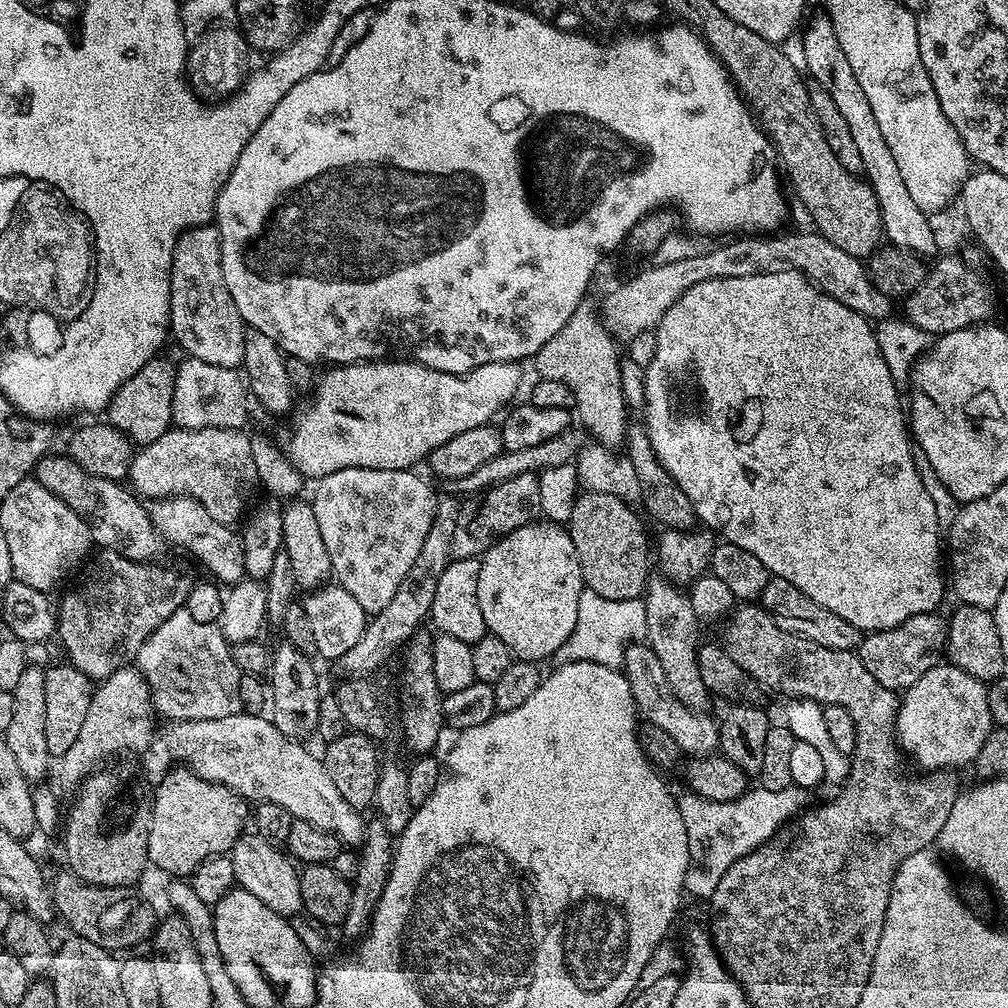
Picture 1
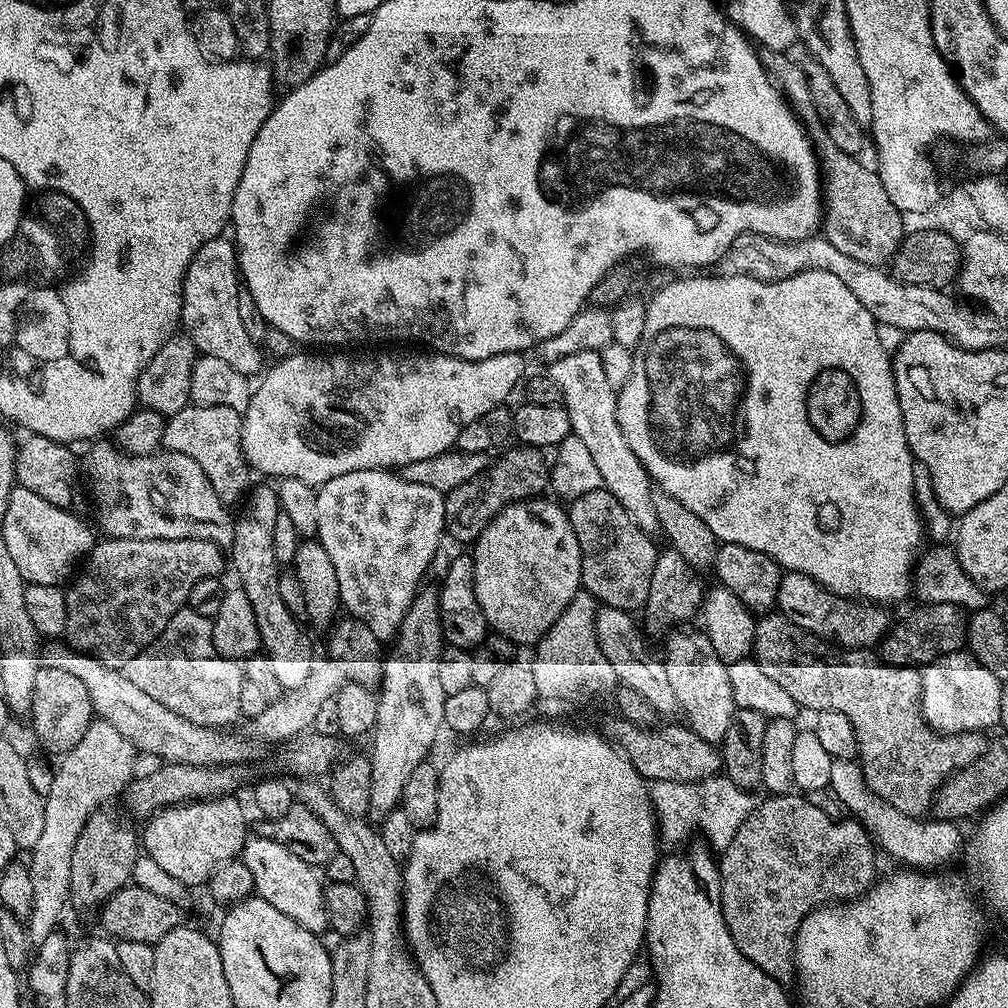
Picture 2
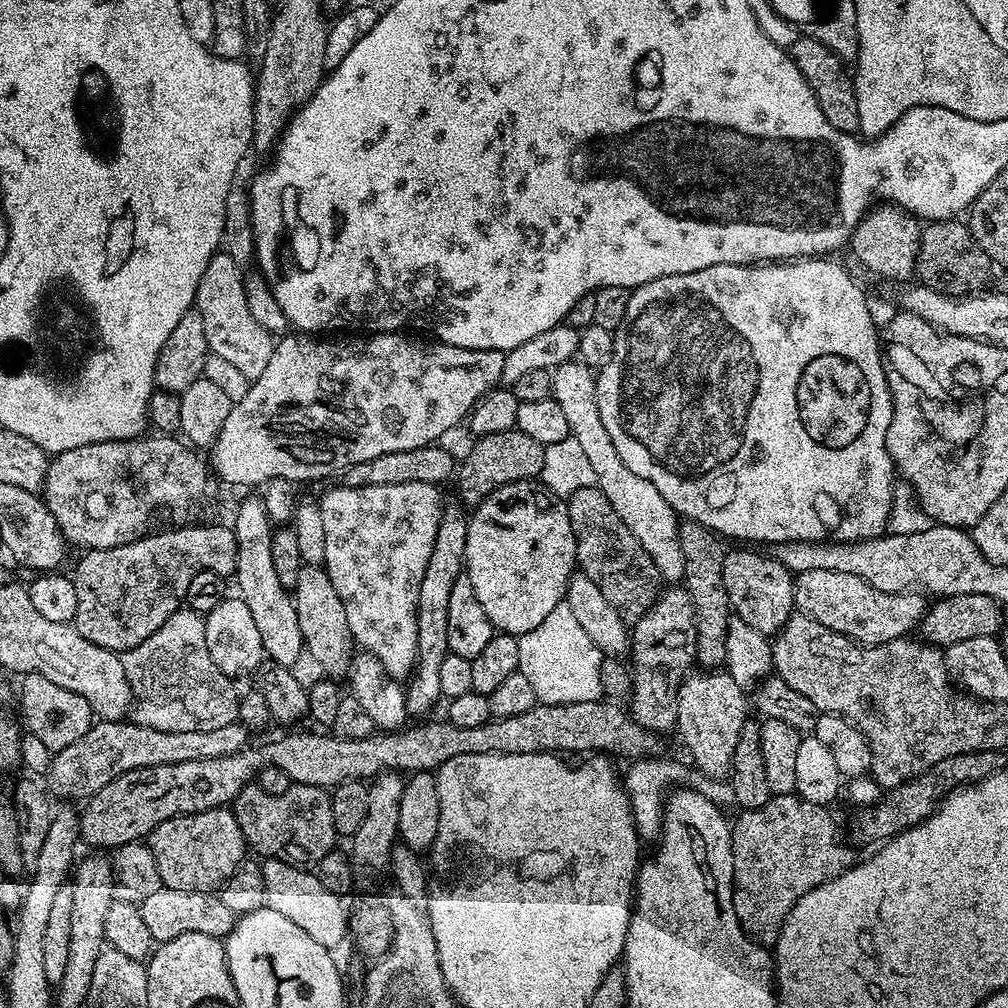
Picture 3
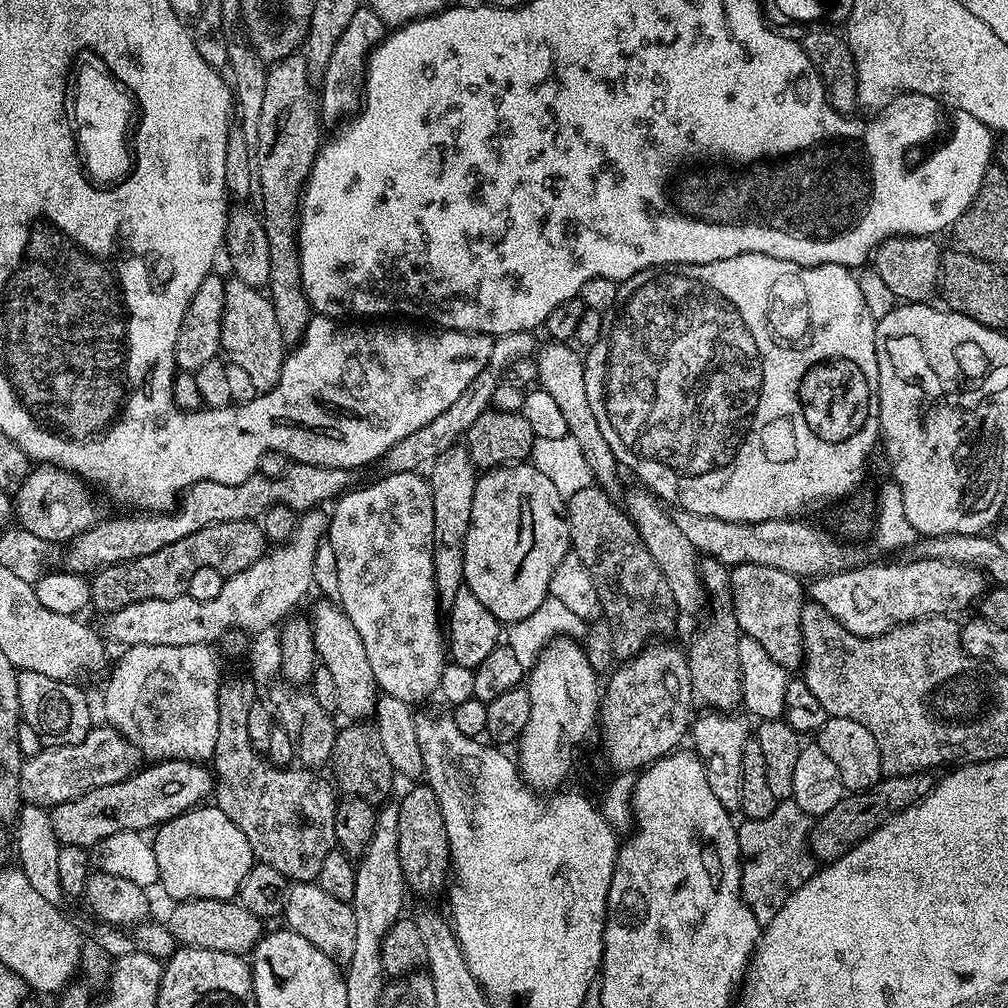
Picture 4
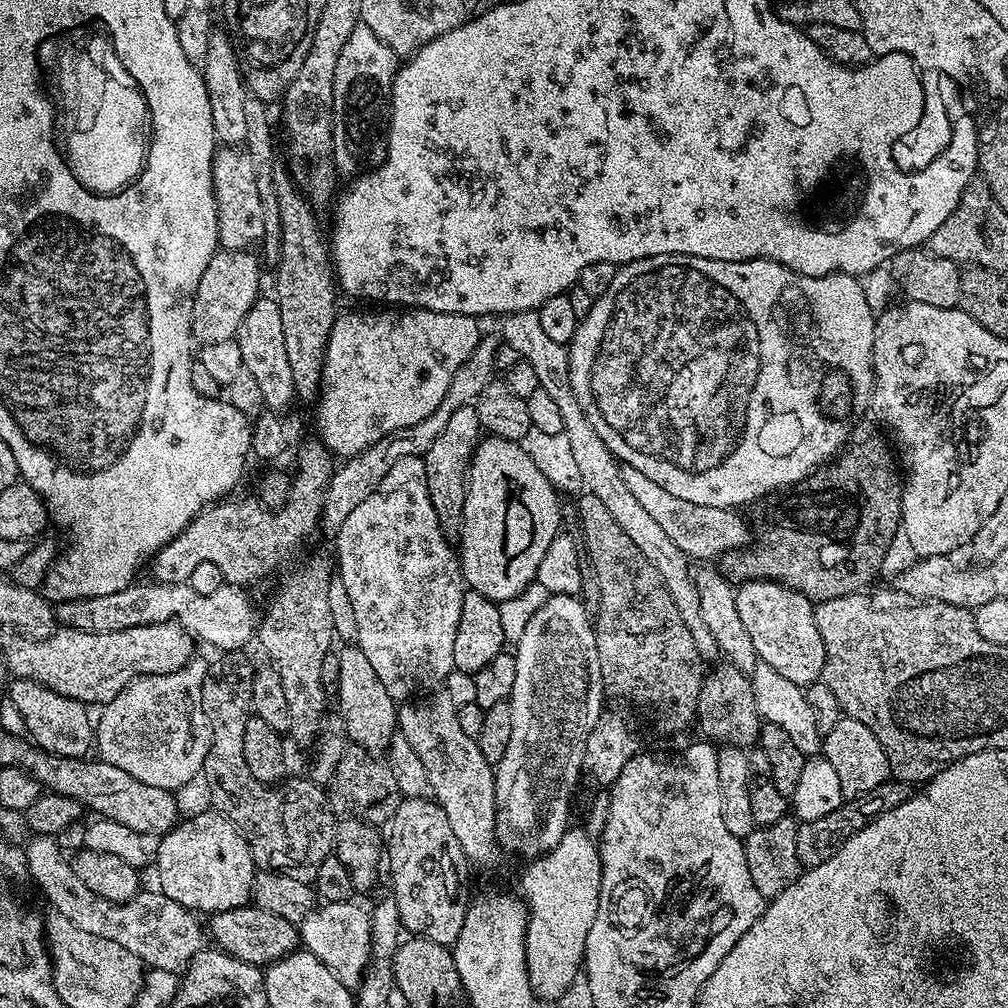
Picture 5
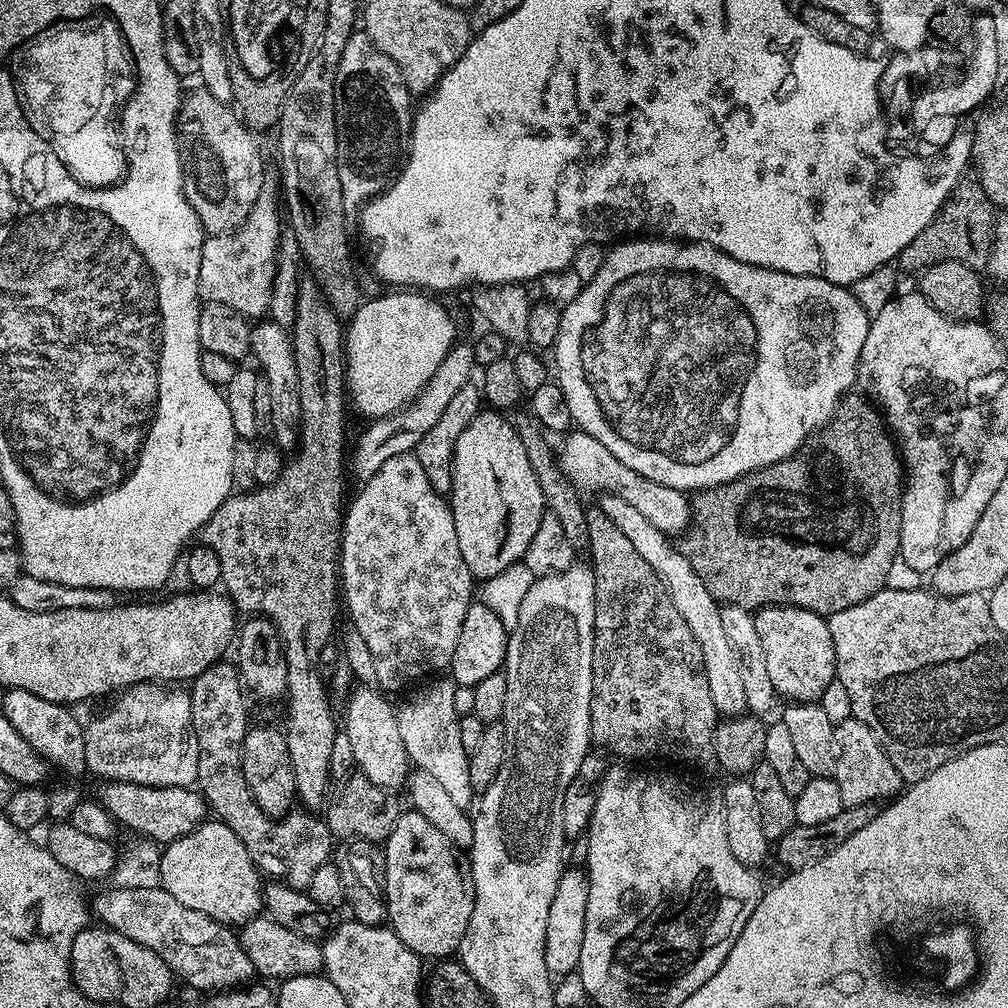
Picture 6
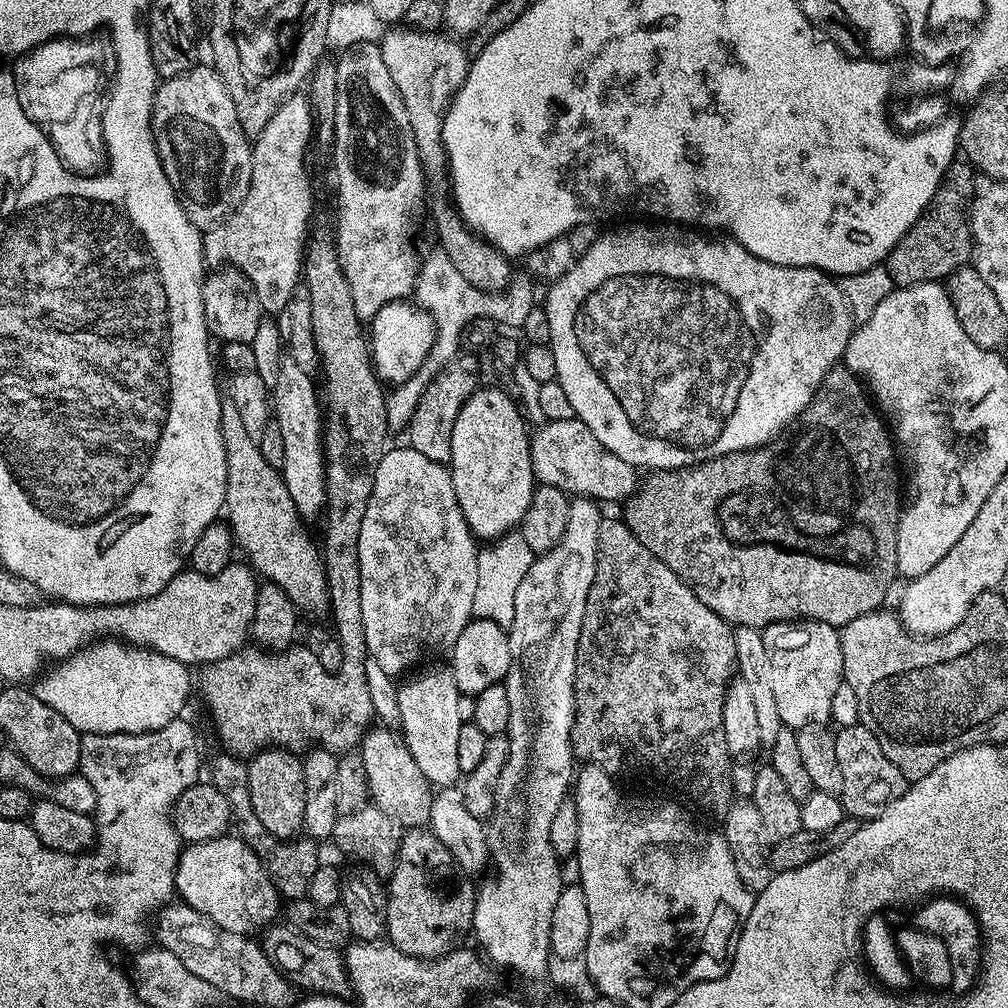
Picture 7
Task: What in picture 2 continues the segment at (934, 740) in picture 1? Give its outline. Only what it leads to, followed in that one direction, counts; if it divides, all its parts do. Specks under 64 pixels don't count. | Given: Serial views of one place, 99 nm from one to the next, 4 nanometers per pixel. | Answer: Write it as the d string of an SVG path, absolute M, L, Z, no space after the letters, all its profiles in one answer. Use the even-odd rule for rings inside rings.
M967 651L949 652L947 656L939 656L934 663L923 665L920 672L922 678L922 698L920 709L924 715L924 721L933 732L945 736L956 736L960 732L982 732L987 733L988 728L996 728L1000 723L1000 711L998 705L1002 699L1000 689L1001 680L994 678L986 666L982 666Z

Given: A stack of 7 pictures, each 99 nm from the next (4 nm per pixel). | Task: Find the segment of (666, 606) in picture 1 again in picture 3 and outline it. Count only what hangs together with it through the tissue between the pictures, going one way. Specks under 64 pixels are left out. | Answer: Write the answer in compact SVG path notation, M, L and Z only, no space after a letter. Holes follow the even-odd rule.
M698 671L685 675L679 685L676 728L693 762L697 764L696 768L705 776L724 780L732 771L738 734L742 734L742 726L750 719L750 700L744 697L747 696L745 689L740 688L727 671Z

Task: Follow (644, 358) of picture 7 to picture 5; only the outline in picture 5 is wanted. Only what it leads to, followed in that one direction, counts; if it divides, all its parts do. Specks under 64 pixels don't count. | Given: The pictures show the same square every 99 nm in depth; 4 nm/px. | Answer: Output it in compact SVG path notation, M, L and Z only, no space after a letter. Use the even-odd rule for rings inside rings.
M658 254L650 258L638 258L629 264L617 267L616 273L609 289L592 301L592 309L589 314L581 319L578 330L574 334L571 344L567 345L570 358L570 382L574 386L574 394L578 394L578 402L582 402L582 410L586 410L586 418L590 418L590 426L598 430L598 438L606 442L606 446L615 454L621 465L629 464L634 470L642 470L646 478L658 482L658 486L664 487L669 494L675 494L678 498L686 498L686 502L698 502L698 506L718 506L719 508L739 509L739 504L752 504L763 496L771 497L773 494L795 486L816 471L825 462L831 461L836 453L848 443L850 429L853 427L852 412L860 416L869 411L872 403L872 385L874 373L872 370L872 347L874 346L874 330L876 329L876 316L872 314L869 303L860 285L859 279L854 276L844 276L836 272L833 276L803 276L786 266L782 266L773 260L739 260L738 262L726 262L714 258L698 258L686 254Z

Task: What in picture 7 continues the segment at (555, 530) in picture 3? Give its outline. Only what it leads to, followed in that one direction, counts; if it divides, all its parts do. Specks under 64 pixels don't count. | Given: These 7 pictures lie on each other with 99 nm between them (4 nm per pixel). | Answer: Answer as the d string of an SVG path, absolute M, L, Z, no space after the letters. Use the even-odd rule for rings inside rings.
M484 386L477 387L476 391L470 394L470 398L466 398L462 410L458 410L458 422L454 422L454 434L452 435L452 459L450 461L450 471L452 473L452 481L454 482L454 494L458 498L458 506L462 510L462 514L470 526L472 535L480 542L498 540L500 537L507 536L509 532L513 531L513 529L519 525L522 517L526 514L526 506L530 506L532 489L537 487L538 484L536 477L532 474L530 428L527 428L529 425L526 423L526 419L520 412L520 404L518 404L509 393L508 396L500 388L484 388Z

